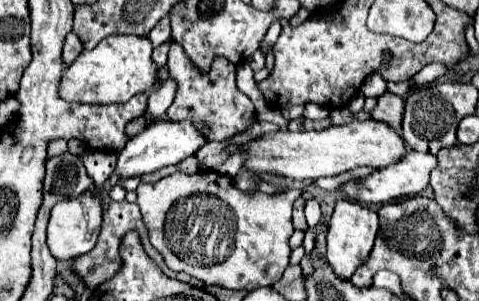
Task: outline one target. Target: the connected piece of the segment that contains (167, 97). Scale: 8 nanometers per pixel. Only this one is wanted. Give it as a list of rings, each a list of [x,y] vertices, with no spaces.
[[[168,79],[168,89],[160,87],[160,89],[152,91],[150,97],[148,97],[148,109],[146,109],[146,113],[150,117],[154,117],[154,119],[164,115],[166,109],[170,107],[172,99],[174,99],[174,89],[176,89],[176,83],[172,79]]]

